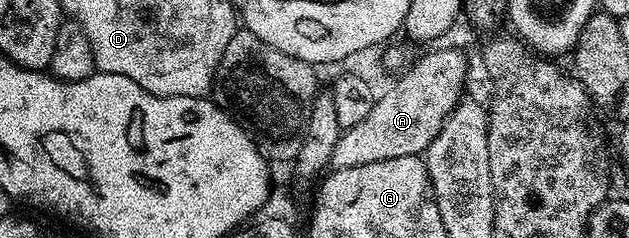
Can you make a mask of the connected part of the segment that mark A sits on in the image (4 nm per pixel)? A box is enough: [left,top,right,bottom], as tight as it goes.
[330,49,467,170]

